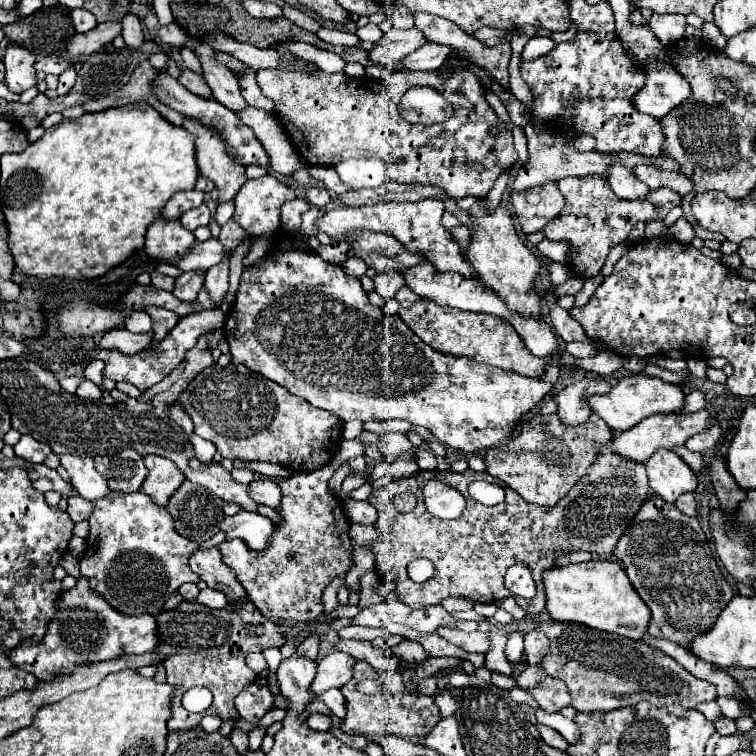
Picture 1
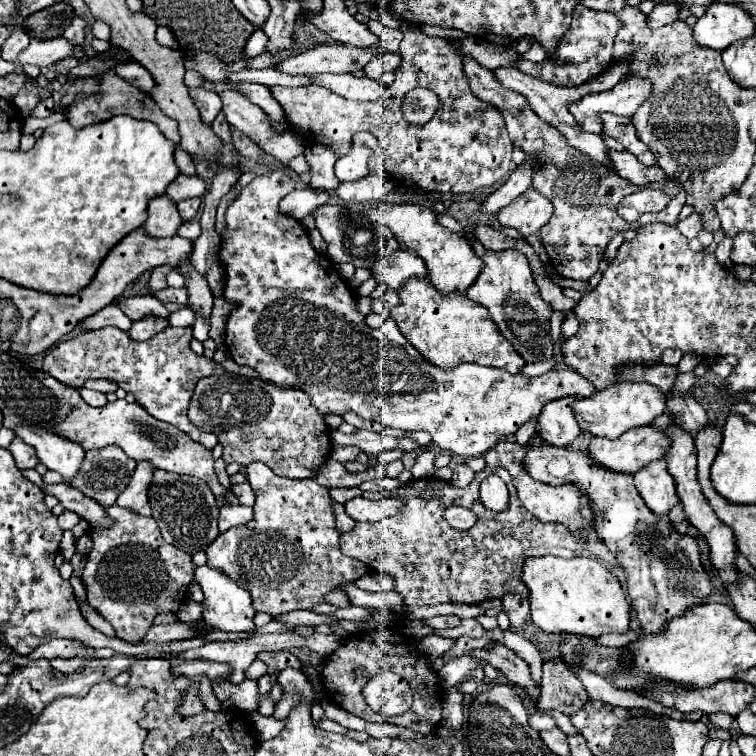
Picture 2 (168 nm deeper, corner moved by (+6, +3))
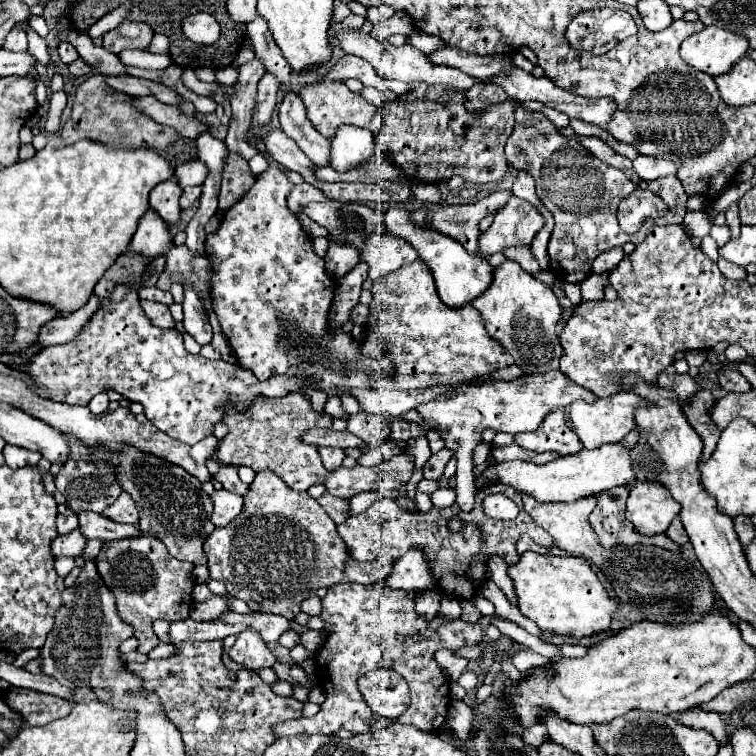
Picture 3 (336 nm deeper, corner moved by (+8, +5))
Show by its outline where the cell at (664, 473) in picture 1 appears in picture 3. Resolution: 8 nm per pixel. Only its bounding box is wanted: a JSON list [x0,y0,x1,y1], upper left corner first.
[627,480,681,532]

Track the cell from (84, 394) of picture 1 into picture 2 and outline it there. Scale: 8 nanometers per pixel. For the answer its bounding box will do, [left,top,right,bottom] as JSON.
[79,388,107,406]

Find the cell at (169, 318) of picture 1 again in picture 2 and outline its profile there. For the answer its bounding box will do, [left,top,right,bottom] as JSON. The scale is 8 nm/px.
[117,294,169,318]

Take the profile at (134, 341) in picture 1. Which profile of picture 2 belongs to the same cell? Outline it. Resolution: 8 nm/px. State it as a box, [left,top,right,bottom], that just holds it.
[129,316,169,340]

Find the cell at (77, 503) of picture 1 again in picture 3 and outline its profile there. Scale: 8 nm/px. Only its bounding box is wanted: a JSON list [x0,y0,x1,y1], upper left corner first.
[57,508,79,534]

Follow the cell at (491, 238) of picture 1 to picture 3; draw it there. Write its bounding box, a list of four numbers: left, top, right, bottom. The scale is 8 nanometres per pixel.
[473,260,561,372]

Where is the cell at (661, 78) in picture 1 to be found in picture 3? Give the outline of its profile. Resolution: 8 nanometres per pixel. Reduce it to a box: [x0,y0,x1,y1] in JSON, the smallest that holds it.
[497,68,617,126]

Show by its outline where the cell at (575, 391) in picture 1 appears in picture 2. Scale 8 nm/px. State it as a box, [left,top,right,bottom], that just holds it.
[535,398,579,448]

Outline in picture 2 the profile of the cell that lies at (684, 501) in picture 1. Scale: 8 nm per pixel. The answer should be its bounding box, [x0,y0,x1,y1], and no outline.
[669,504,689,534]

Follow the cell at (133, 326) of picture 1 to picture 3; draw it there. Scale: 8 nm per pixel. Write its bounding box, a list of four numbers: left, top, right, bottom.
[41,296,101,346]

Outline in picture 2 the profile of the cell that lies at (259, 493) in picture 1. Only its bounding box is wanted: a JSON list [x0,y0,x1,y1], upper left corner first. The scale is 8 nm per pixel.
[231,482,255,506]

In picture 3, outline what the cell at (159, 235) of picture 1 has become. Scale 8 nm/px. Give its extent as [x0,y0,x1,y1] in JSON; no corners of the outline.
[149,178,181,224]

